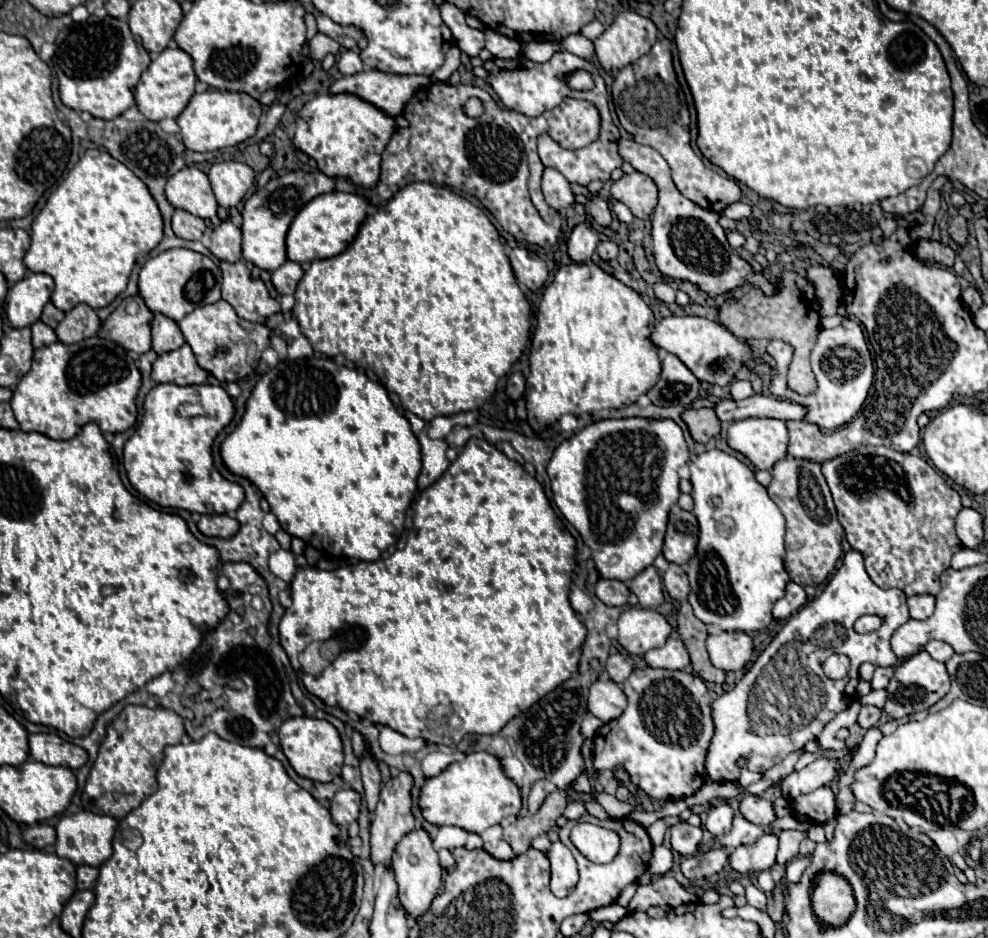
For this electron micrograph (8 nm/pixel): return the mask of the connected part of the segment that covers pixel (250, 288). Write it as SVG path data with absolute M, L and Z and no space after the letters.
M220 262L220 270L222 270L222 300L226 300L240 318L244 320L250 320L250 322L266 322L266 318L271 314L275 314L281 311L278 300L272 298L268 294L268 288L264 286L264 282L258 278L258 280L252 280L250 276L250 270L246 266L246 262Z

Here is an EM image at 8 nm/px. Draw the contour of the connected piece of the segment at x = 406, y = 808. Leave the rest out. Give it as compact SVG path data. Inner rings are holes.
M398 772L398 776L392 776L380 790L380 800L378 800L376 810L372 812L372 828L370 828L372 860L376 864L382 862L388 866L400 838L416 828L416 820L412 814L412 794L410 794L412 784L414 784L414 778L408 772Z

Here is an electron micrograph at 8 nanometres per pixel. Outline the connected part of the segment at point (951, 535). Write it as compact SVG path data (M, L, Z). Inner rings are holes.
M862 446L848 454L822 464L822 474L830 486L838 520L846 530L846 540L852 550L864 556L866 572L880 588L900 588L906 596L940 592L940 574L950 568L952 556L962 550L962 542L956 538L954 520L962 508L960 494L936 472L924 458L902 454L884 446Z

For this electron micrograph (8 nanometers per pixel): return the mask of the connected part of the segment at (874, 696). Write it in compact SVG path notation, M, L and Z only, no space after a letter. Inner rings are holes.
M876 690L876 692L870 692L870 694L862 696L860 702L862 702L862 704L874 704L874 706L882 708L884 702L886 702L886 698L888 698L888 692L886 692L886 690Z

